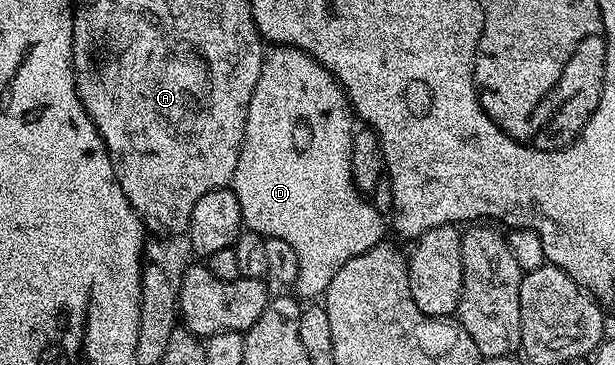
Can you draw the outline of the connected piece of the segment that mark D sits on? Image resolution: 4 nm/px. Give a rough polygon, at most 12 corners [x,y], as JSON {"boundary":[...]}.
{"boundary":[[263,56],[232,188],[296,293],[383,244],[356,114]]}

